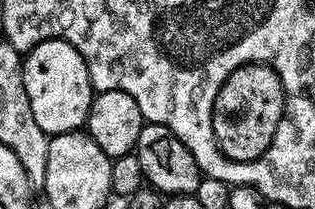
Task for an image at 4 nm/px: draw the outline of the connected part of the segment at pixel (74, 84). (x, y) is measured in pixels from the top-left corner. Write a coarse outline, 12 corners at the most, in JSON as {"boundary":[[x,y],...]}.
{"boundary":[[66,41],[24,54],[21,82],[44,133],[89,120],[95,90]]}

